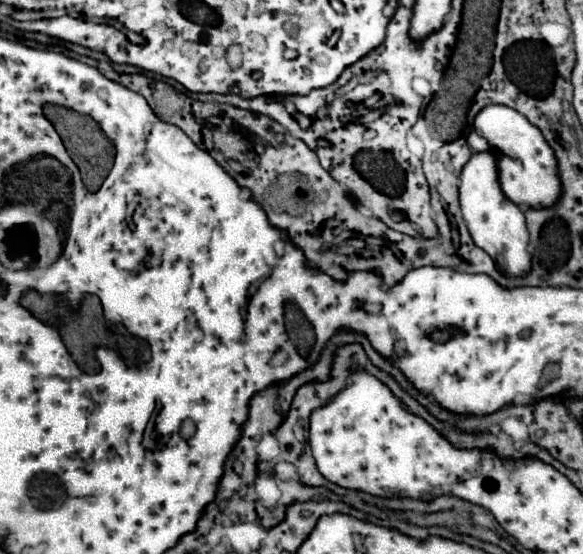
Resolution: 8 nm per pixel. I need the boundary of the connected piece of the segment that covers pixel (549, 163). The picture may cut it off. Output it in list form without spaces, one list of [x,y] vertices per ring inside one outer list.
[[[492,104],[486,106],[474,120],[468,144],[476,152],[492,152],[498,158],[498,178],[502,192],[518,206],[550,206],[554,198],[558,198],[558,190],[562,190],[562,182],[558,182],[558,160],[554,150],[550,150],[548,142],[542,138],[538,126],[528,122],[516,110]]]

